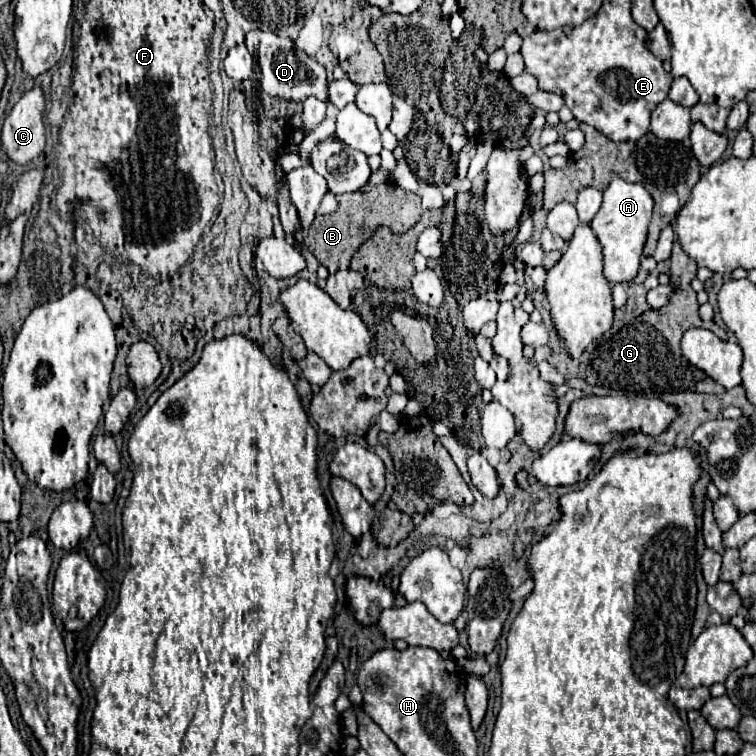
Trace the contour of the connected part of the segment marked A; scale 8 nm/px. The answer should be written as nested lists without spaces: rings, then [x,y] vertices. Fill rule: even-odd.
[[[614,177],[604,191],[604,201],[596,217],[592,219],[592,229],[604,249],[604,277],[610,283],[632,281],[640,267],[642,247],[646,241],[648,223],[652,219],[654,199],[650,191],[640,183],[628,183],[622,177]]]

